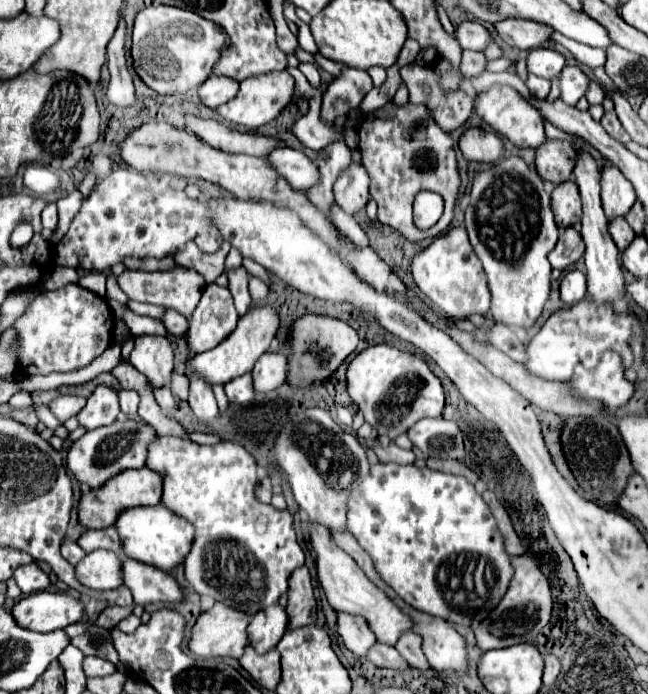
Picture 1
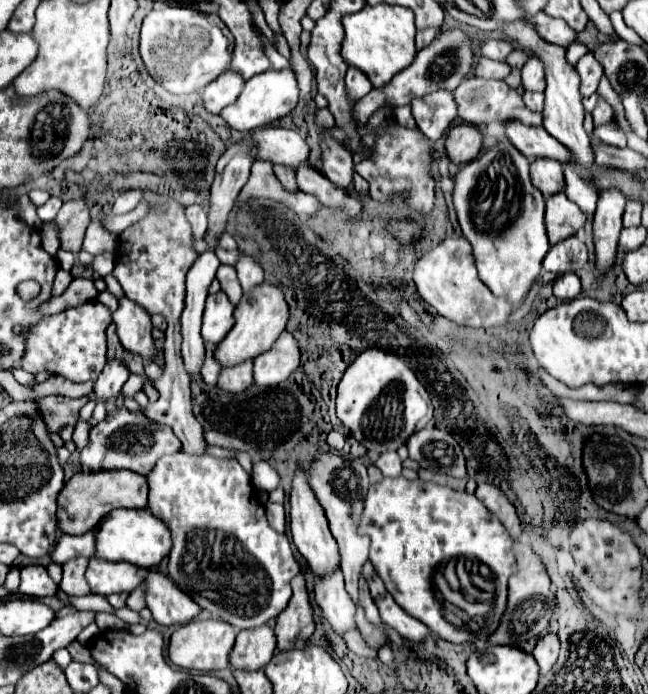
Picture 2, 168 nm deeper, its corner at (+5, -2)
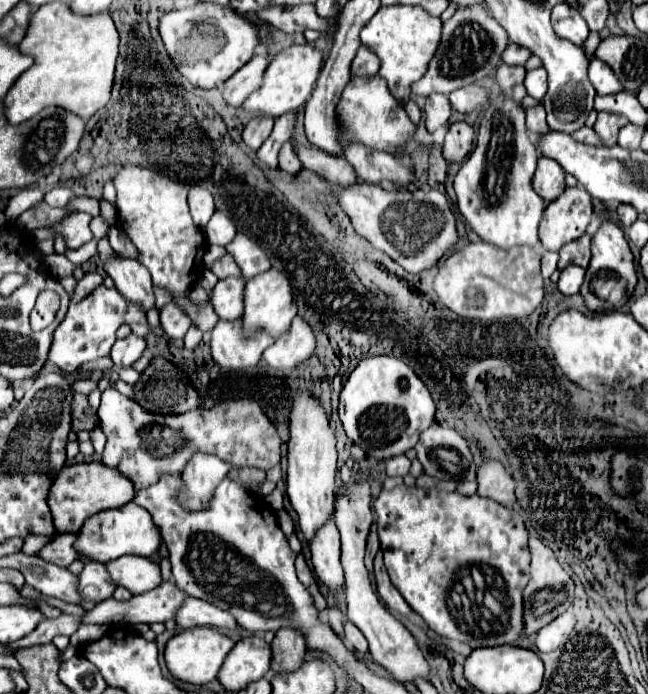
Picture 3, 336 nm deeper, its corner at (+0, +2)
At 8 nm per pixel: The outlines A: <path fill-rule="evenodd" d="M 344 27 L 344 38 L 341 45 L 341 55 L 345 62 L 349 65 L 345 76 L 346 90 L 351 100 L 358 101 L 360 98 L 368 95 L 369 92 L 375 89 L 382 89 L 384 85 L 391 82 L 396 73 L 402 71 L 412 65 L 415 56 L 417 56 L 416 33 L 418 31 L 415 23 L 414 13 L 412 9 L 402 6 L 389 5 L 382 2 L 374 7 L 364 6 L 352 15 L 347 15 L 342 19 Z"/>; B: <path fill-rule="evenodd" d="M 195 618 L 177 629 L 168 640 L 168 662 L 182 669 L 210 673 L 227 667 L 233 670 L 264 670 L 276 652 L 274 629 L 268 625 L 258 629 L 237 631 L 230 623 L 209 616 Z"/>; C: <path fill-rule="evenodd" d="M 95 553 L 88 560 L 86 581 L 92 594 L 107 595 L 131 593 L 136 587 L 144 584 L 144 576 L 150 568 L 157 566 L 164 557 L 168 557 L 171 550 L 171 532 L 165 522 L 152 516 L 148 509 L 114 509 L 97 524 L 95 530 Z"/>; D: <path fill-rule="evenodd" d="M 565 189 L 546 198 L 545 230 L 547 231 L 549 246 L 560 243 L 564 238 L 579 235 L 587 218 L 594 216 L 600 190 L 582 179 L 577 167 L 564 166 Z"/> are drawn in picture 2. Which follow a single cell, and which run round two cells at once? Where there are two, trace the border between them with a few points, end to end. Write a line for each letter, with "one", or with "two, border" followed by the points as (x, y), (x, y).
A: two, border (349, 66), (358, 68), (374, 87)
B: two, border (237, 631), (233, 648), (229, 653), (230, 665)
C: two, border (94, 555), (96, 558), (103, 560), (131, 562), (146, 571)
D: two, border (563, 192), (575, 203), (588, 216)

